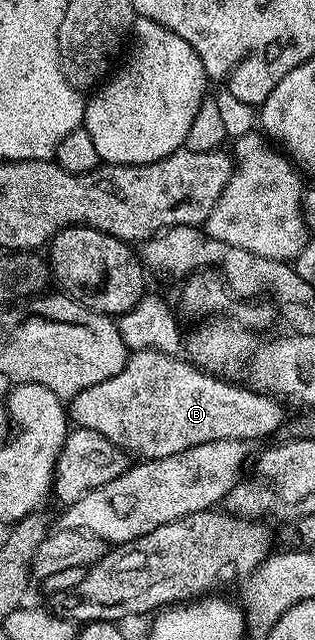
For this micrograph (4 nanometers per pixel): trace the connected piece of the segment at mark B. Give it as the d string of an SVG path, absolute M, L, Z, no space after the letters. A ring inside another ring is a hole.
M134 350L129 353L128 363L122 368L122 372L118 372L118 376L110 376L110 380L102 380L102 384L94 384L94 388L86 388L82 392L78 392L78 396L71 398L70 418L79 429L93 430L102 436L106 436L106 440L113 442L119 450L123 450L132 456L137 454L135 457L140 460L174 456L178 452L186 452L186 448L197 446L198 444L206 444L214 440L242 440L243 442L252 444L255 443L255 438L270 437L284 422L284 410L276 403L279 401L275 397L265 396L263 393L257 392L247 385L244 385L244 387L235 386L236 384L232 380L217 378L215 374L206 374L203 370L193 366L191 361L185 360L183 357L175 354L159 354L153 350Z

